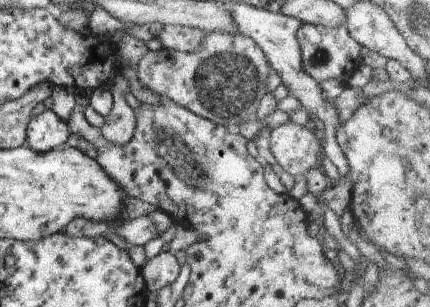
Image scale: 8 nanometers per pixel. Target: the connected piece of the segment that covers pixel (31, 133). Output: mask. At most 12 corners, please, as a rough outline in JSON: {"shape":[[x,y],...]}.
{"shape":[[52,110],[33,115],[26,145],[48,152],[66,145],[66,122]]}

